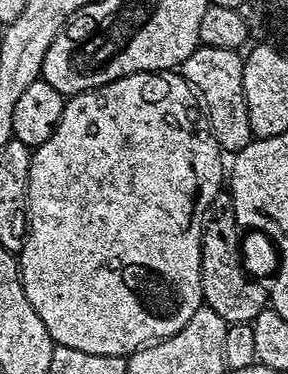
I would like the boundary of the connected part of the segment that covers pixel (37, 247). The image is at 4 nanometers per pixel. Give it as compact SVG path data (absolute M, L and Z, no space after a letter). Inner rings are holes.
M159 71L156 73L133 73L127 77L116 79L107 85L101 85L95 89L90 89L87 93L73 94L67 100L64 107L64 115L60 115L60 123L56 127L56 131L52 131L52 135L48 139L48 143L38 146L33 150L30 158L30 178L28 179L28 199L26 200L26 208L30 215L30 229L26 233L26 242L21 253L17 254L18 266L22 272L22 282L24 283L24 295L28 295L28 303L32 303L32 307L36 311L36 315L40 315L40 319L44 323L44 327L48 327L50 337L59 345L67 345L68 347L76 347L76 351L88 351L92 355L108 355L109 357L127 358L130 354L135 353L138 349L145 349L147 345L154 344L155 341L163 341L172 335L176 335L176 331L180 331L184 327L184 323L188 323L188 319L192 319L192 315L196 315L196 311L203 308L202 300L202 280L200 279L200 259L202 258L202 222L206 214L210 211L210 205L214 198L218 196L222 185L222 160L224 154L219 149L216 139L210 133L210 127L204 120L204 109L200 104L199 98L196 96L190 84L174 71ZM130 269L147 269L150 273L155 273L164 284L170 285L170 297L174 300L174 306L167 313L153 313L148 306L142 302L142 297L129 285Z

